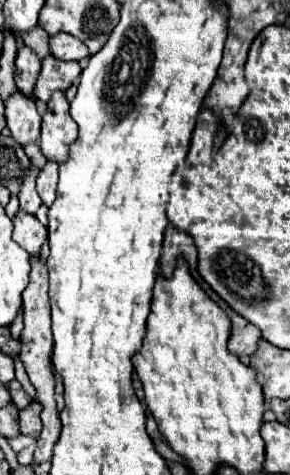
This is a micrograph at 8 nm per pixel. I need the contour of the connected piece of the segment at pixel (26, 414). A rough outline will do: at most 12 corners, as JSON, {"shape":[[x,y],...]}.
{"shape":[[34,400],[20,410],[20,432],[38,436],[40,404]]}

